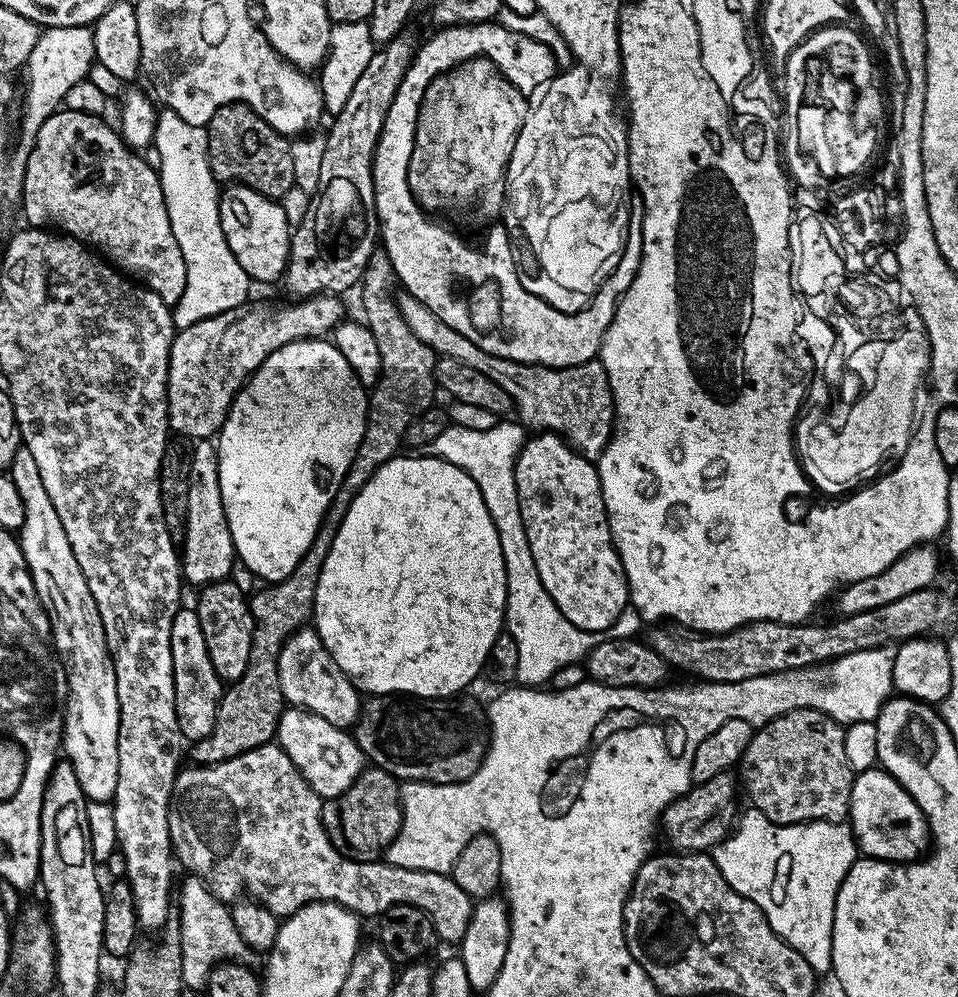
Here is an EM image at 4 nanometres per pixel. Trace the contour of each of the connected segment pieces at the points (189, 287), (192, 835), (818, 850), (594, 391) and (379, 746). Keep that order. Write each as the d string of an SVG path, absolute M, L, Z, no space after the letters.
M161 111L156 118L154 149L160 159L158 171L160 185L170 214L178 250L186 262L186 290L172 308L172 323L177 329L194 326L194 322L208 316L217 316L226 310L245 307L249 303L250 281L246 270L238 266L238 258L222 234L220 221L220 193L218 181L210 170L208 161L208 129L190 126L178 114Z
M275 742L263 744L261 748L243 752L229 760L220 760L217 764L196 764L191 767L181 767L180 771L177 772L176 781L172 787L172 797L168 799L168 829L172 835L172 851L175 859L179 863L181 860L189 868L187 871L191 875L200 877L219 900L225 902L239 901L243 897L240 895L243 894L245 888L252 895L249 897L253 901L262 904L266 910L273 912L278 918L287 918L292 913L298 911L299 908L305 908L306 905L317 902L341 904L344 908L348 908L361 918L367 918L367 916L376 918L379 917L380 913L390 910L390 906L405 904L406 906L418 906L418 910L422 910L429 916L437 937L441 941L449 940L452 946L456 946L459 945L461 938L466 934L466 926L472 917L474 901L472 897L466 894L466 890L462 890L462 886L458 886L458 882L452 880L451 875L443 872L431 872L430 870L410 870L409 868L394 866L387 862L361 862L352 860L348 856L342 855L338 850L334 850L334 846L326 834L324 823L320 817L321 796L304 781L302 774L294 766L294 762L290 762L290 758L280 749L279 744Z
M748 810L739 817L734 831L725 836L714 849L714 859L722 878L735 892L742 894L763 910L772 929L789 946L798 950L806 962L818 974L832 972L832 927L834 906L840 883L846 878L850 866L858 858L858 849L847 823L831 824L825 820L814 820L806 824L778 824L766 819L761 812Z
M401 291L396 296L396 305L406 318L406 324L426 346L430 346L437 357L449 356L458 358L458 362L466 362L466 366L474 366L474 370L482 370L506 394L510 394L514 405L514 412L519 423L535 430L537 433L555 432L564 437L577 452L587 460L599 461L604 453L604 447L612 438L616 422L616 404L612 400L610 382L606 378L606 370L599 359L587 360L584 364L577 364L574 368L546 368L543 364L519 364L506 358L498 358L494 354L486 354L482 346L470 342L454 326L446 326L438 314L431 312L418 298L409 292Z
M372 694L361 703L354 725L356 745L375 767L386 770L401 782L457 784L468 780L482 766L488 752L490 729L485 709L476 700L425 698L403 694Z

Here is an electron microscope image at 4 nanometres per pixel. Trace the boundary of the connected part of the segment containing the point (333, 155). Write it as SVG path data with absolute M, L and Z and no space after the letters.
M411 30L379 45L366 70L359 75L342 112L331 117L318 188L311 197L311 207L290 236L288 267L282 277L282 285L292 295L289 297L344 294L347 288L355 289L369 271L378 248L372 159L394 94L398 94L398 86L402 86L402 78L406 78L417 51L418 39Z

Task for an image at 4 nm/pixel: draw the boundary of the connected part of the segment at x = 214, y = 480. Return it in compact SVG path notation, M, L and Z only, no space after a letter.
M211 439L192 444L190 458L190 499L186 509L186 526L182 537L180 566L182 576L195 586L227 580L233 575L232 563L237 563L236 547L226 522L226 510L222 506L222 486L218 482L218 454Z

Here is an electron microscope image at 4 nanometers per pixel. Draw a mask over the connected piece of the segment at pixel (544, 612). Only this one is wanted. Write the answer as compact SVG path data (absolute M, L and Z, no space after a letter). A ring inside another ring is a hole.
M544 595L548 604L540 604L540 596L536 596L536 608L528 608L528 604L506 604L504 622L507 632L518 642L518 674L516 680L524 686L544 686L552 675L564 666L579 664L598 643L597 633L587 632L574 626L554 606L554 598Z

